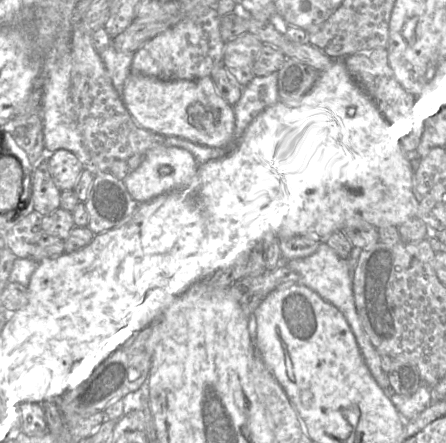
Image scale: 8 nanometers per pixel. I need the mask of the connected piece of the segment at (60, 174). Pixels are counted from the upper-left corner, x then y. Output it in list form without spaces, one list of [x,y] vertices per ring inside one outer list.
[[[59,149],[47,153],[48,168],[56,187],[61,191],[73,190],[85,169],[79,159],[70,151]]]

